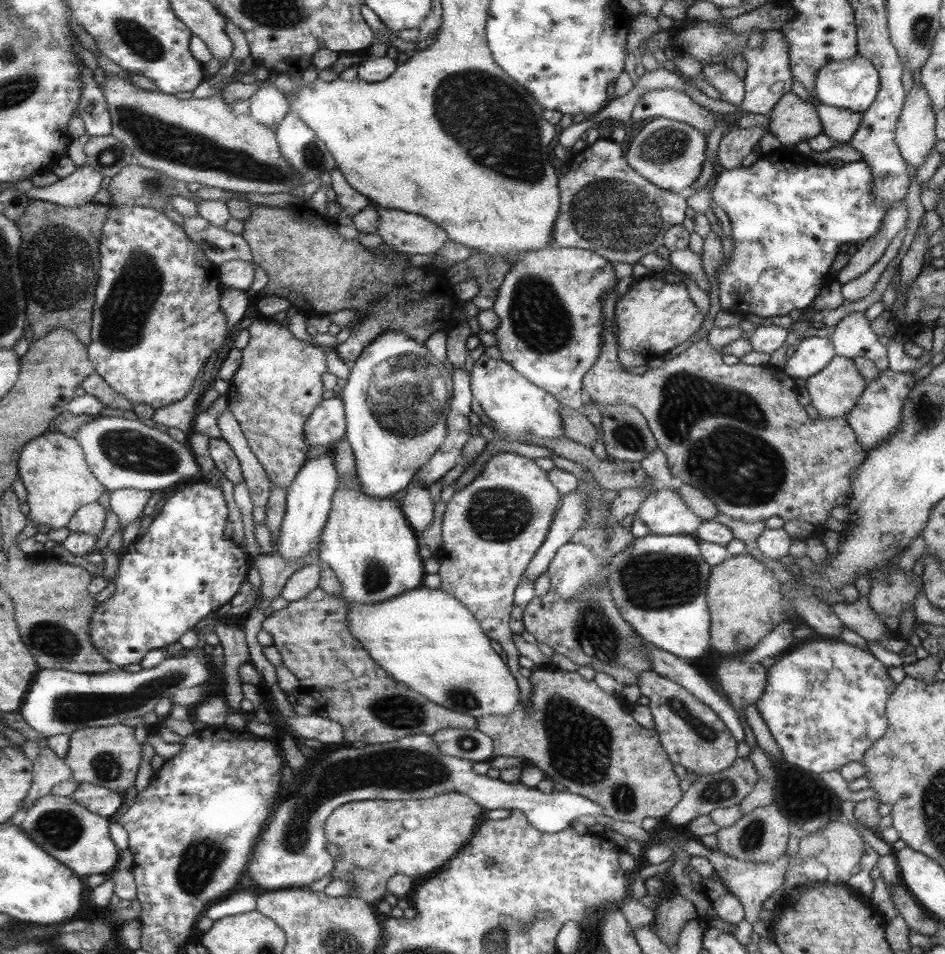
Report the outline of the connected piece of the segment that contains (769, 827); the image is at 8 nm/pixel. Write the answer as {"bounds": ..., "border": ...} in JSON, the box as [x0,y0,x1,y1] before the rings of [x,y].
{"bounds":[715,802,789,863],"border":[[[773,802],[751,810],[751,812],[739,818],[735,825],[720,829],[715,837],[717,839],[716,849],[735,857],[735,859],[771,863],[775,859],[779,859],[783,852],[786,852],[789,822],[787,822],[787,818],[783,818],[783,813],[777,810],[777,806]]]}

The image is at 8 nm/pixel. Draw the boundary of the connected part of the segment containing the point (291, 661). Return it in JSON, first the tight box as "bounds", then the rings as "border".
{"bounds":[261,588,474,745],"border":[[[315,588],[305,598],[287,604],[282,610],[273,611],[261,624],[261,631],[273,637],[273,646],[281,656],[283,666],[298,679],[302,691],[306,691],[317,703],[317,708],[325,711],[327,718],[340,724],[346,745],[364,742],[366,745],[381,744],[402,739],[407,735],[432,735],[443,728],[473,728],[474,716],[459,713],[427,700],[405,684],[395,681],[385,669],[379,667],[363,645],[351,635],[348,628],[348,610],[338,596],[330,596]]]}

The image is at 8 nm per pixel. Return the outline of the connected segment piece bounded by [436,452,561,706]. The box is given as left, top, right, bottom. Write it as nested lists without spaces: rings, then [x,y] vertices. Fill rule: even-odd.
[[[509,452],[492,455],[483,466],[481,472],[473,480],[452,493],[445,506],[441,521],[441,545],[437,553],[441,579],[438,590],[449,593],[455,600],[462,601],[465,608],[473,614],[488,637],[499,642],[507,657],[507,667],[515,676],[519,676],[519,688],[523,688],[523,705],[530,700],[533,685],[530,679],[519,673],[519,651],[515,648],[513,634],[509,629],[509,613],[513,608],[513,594],[526,573],[526,568],[546,540],[551,518],[559,505],[558,489],[547,479],[546,471],[533,464],[533,459]]]

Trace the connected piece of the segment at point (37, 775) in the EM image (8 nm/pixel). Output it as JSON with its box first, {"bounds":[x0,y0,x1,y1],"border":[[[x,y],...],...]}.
{"bounds":[25,736,73,812],"border":[[[43,736],[39,740],[41,746],[41,755],[34,760],[34,781],[32,789],[25,798],[25,812],[29,811],[37,799],[51,794],[51,790],[67,782],[73,773],[71,767],[66,763],[66,759],[59,757],[47,743],[48,738]]]}

